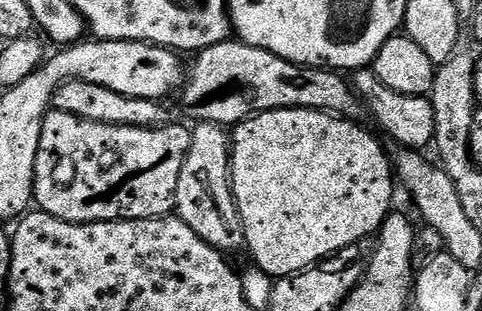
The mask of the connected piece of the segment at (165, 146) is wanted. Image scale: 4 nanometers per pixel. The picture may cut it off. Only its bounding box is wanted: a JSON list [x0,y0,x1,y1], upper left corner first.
[32,108,192,222]

